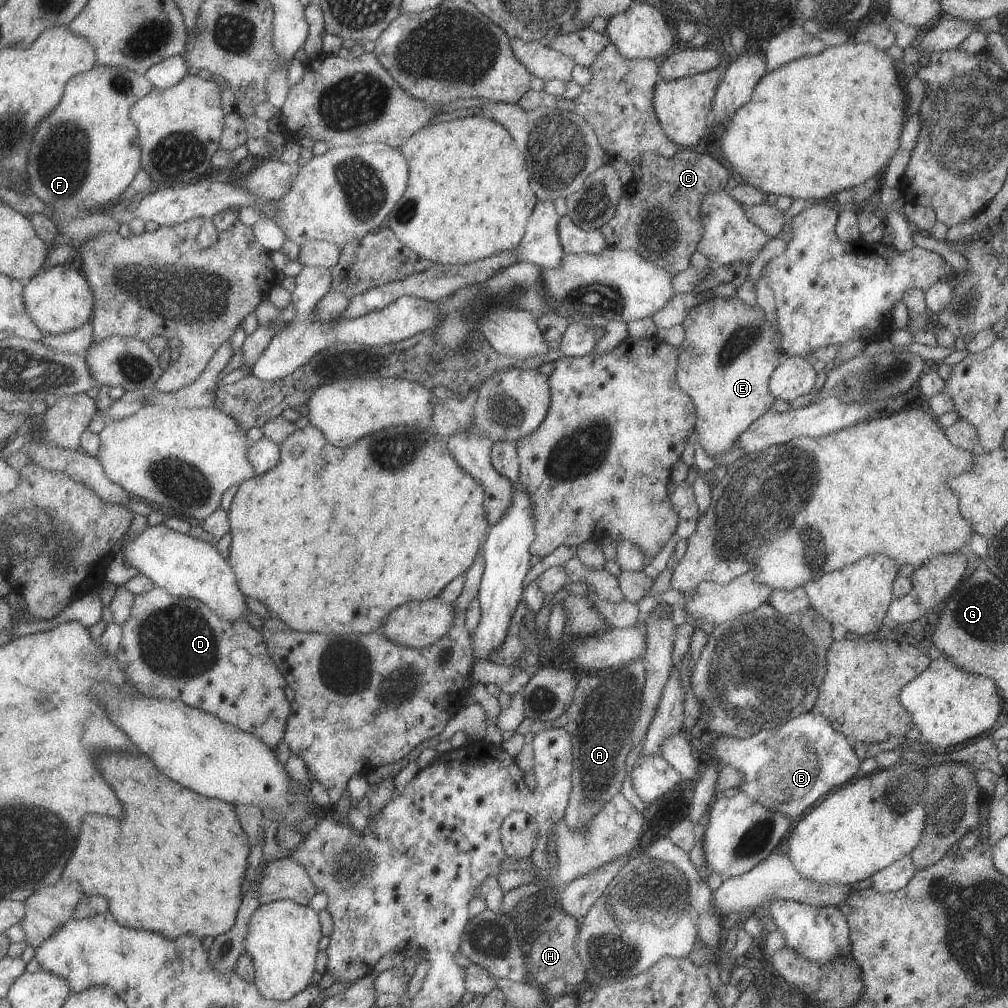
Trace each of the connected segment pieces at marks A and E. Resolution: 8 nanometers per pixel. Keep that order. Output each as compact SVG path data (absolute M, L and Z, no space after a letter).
M640 660L601 672L588 672L576 684L572 703L556 719L540 721L525 717L514 730L524 736L527 732L537 734L549 727L561 727L570 734L572 787L562 818L569 830L584 827L614 794L619 793L625 778L624 757L632 748L631 732L640 715L644 678L644 665Z
M737 295L733 298L711 297L706 301L701 302L688 310L687 316L680 322L684 337L681 343L676 346L677 358L675 365L676 385L692 400L695 409L695 426L694 434L698 436L698 442L702 446L707 456L712 457L724 453L732 447L732 442L737 438L739 433L747 428L756 418L759 418L764 412L767 412L773 402L774 396L768 389L768 378L773 372L773 369L780 363L781 358L786 358L783 352L779 351L779 344L775 342L775 338L779 336L779 332L771 327L771 323L767 321L767 317L763 315L763 309L759 305L747 306Z

